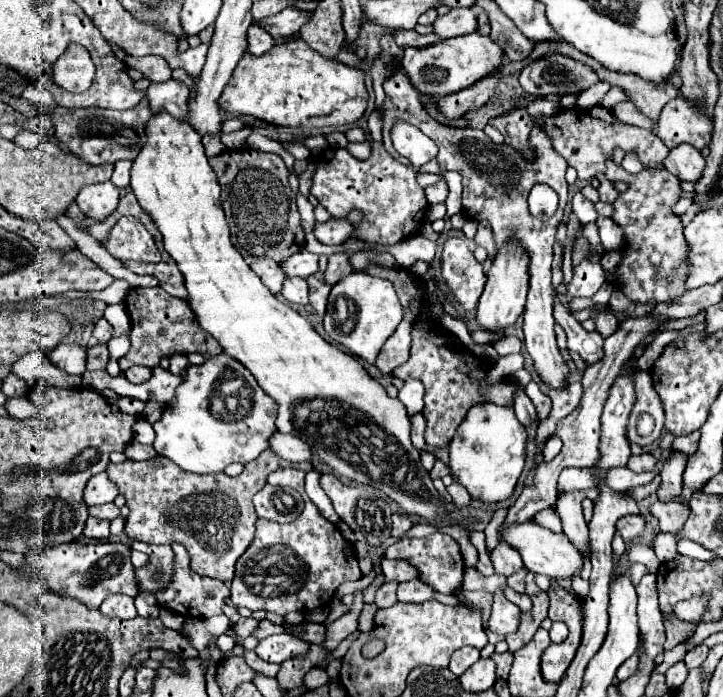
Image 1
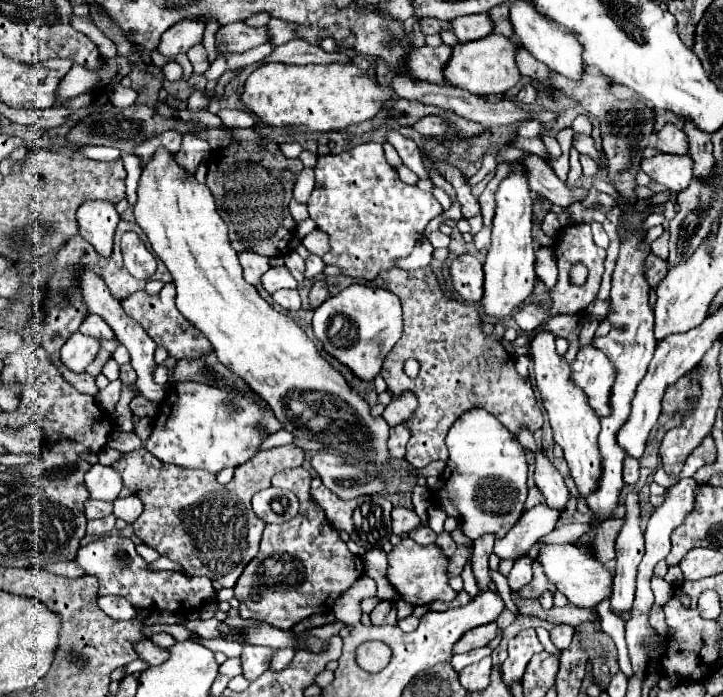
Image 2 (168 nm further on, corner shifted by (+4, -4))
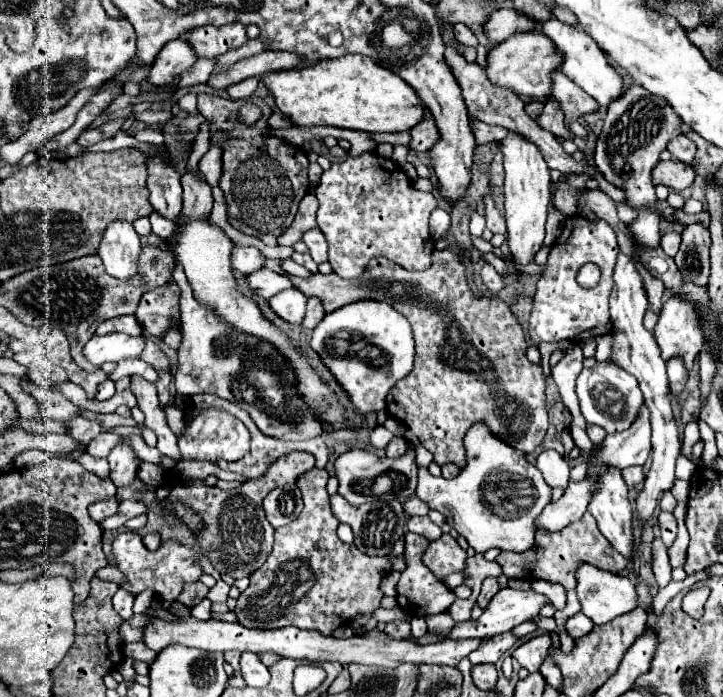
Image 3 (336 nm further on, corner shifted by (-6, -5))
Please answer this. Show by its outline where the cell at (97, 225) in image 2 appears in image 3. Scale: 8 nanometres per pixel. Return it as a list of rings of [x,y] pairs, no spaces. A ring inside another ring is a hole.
[[[115,222],[111,228],[107,228],[101,240],[99,256],[109,276],[117,280],[129,280],[139,274],[139,254],[141,242],[133,230],[133,224]]]

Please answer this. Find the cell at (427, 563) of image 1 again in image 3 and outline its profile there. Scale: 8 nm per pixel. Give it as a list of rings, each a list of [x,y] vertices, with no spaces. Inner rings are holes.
[[[405,534],[405,560],[407,560],[407,568],[401,574],[401,580],[397,584],[397,602],[399,606],[405,610],[405,614],[409,614],[411,618],[419,616],[419,618],[427,618],[427,616],[435,616],[441,612],[447,612],[449,606],[455,600],[455,594],[441,582],[435,580],[433,572],[421,562],[423,556],[423,548],[427,548],[429,540],[419,536],[419,534]]]

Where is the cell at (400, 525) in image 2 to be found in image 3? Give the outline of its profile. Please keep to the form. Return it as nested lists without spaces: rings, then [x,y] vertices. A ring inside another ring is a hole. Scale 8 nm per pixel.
[[[411,496],[411,498],[403,504],[403,508],[405,508],[405,512],[407,512],[409,516],[427,516],[427,514],[429,514],[429,506],[427,506],[423,500],[419,500],[417,496]]]

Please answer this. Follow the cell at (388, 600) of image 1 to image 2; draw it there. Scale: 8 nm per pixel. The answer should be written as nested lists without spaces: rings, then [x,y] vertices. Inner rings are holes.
[[[383,599],[375,605],[375,609],[371,611],[371,623],[377,623],[377,625],[395,625],[397,623],[397,609],[393,605],[393,601],[389,599]]]

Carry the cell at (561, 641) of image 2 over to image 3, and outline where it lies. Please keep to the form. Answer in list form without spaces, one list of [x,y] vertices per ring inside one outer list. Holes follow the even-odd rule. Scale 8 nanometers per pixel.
[[[579,612],[579,614],[575,614],[575,616],[571,616],[569,620],[567,620],[567,624],[565,624],[565,628],[567,628],[567,632],[569,632],[569,636],[571,638],[577,638],[577,636],[585,636],[587,632],[591,632],[593,630],[593,622],[591,622],[591,618],[587,618],[583,612]]]

